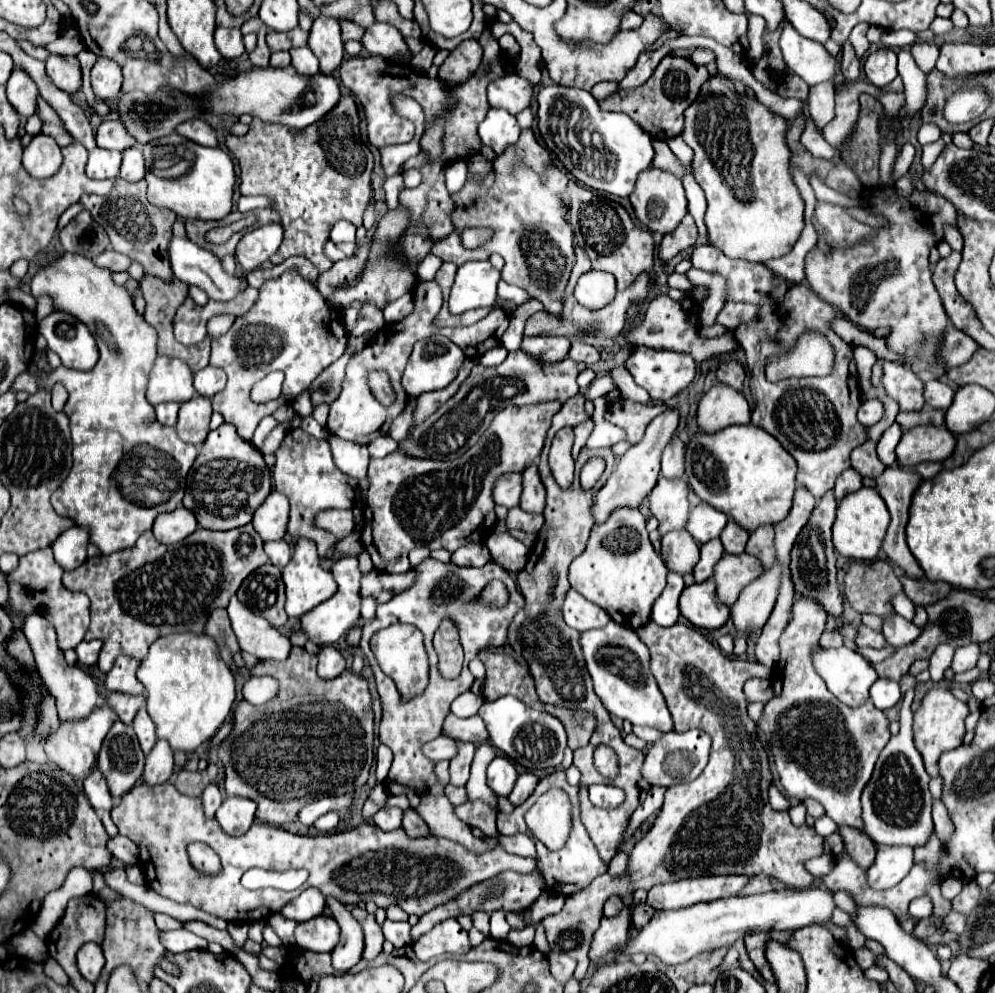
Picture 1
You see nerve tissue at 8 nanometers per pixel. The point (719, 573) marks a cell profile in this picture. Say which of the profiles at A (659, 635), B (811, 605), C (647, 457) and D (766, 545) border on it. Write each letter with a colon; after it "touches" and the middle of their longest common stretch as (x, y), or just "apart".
A: apart
B: apart
C: apart
D: touches (757, 558)

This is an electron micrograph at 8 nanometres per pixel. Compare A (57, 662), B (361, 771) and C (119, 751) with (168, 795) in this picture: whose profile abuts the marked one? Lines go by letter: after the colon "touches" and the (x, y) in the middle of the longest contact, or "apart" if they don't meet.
A: apart
B: touches (270, 824)
C: touches (126, 792)

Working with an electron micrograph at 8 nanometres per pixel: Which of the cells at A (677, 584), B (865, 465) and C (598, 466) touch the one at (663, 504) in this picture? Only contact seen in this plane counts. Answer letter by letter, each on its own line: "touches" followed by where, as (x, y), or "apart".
A: apart
B: apart
C: apart

